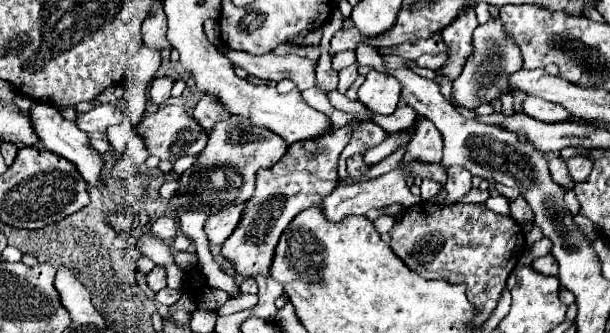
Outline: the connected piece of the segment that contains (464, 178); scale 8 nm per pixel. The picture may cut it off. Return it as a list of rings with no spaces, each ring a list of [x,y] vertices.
[[[451,166],[449,170],[449,180],[445,184],[449,196],[445,200],[445,204],[457,202],[461,196],[465,196],[471,190],[471,172],[467,172],[463,166]]]

